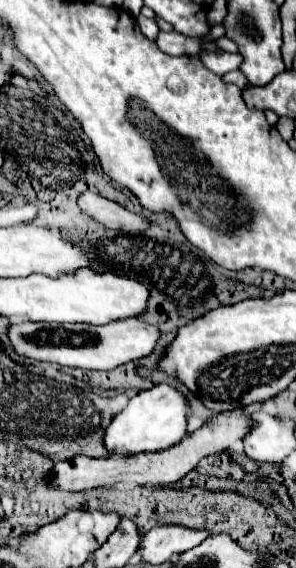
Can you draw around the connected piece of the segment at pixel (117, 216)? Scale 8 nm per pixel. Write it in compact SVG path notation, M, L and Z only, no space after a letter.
M88 191L82 193L78 197L78 207L84 215L102 223L108 229L120 229L126 233L134 233L134 231L142 231L148 225L146 219L126 211L122 205L110 199L104 199L96 193L88 193Z

